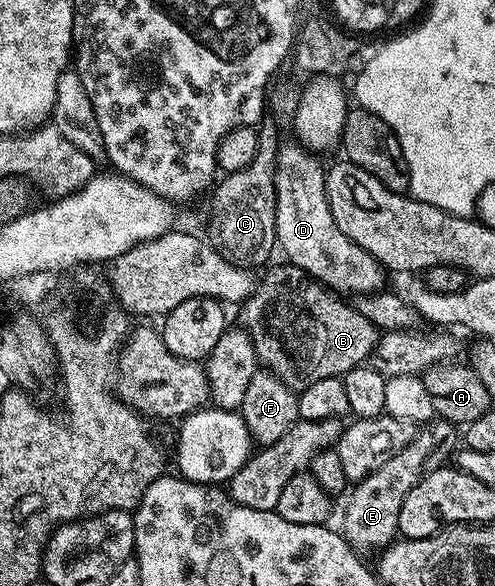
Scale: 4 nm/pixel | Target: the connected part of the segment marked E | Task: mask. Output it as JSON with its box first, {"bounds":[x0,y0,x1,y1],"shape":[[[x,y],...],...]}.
{"bounds":[341,417,457,552],"shape":[[[436,417],[420,425],[416,429],[414,440],[405,444],[401,452],[389,456],[385,464],[377,466],[372,474],[366,474],[360,482],[354,483],[350,491],[351,499],[347,502],[347,511],[343,514],[343,526],[341,525],[341,533],[352,550],[381,552],[396,541],[399,534],[399,513],[405,496],[409,496],[409,492],[420,482],[424,474],[442,470],[448,465],[449,459],[457,450],[455,438],[457,442],[456,423]]]}

